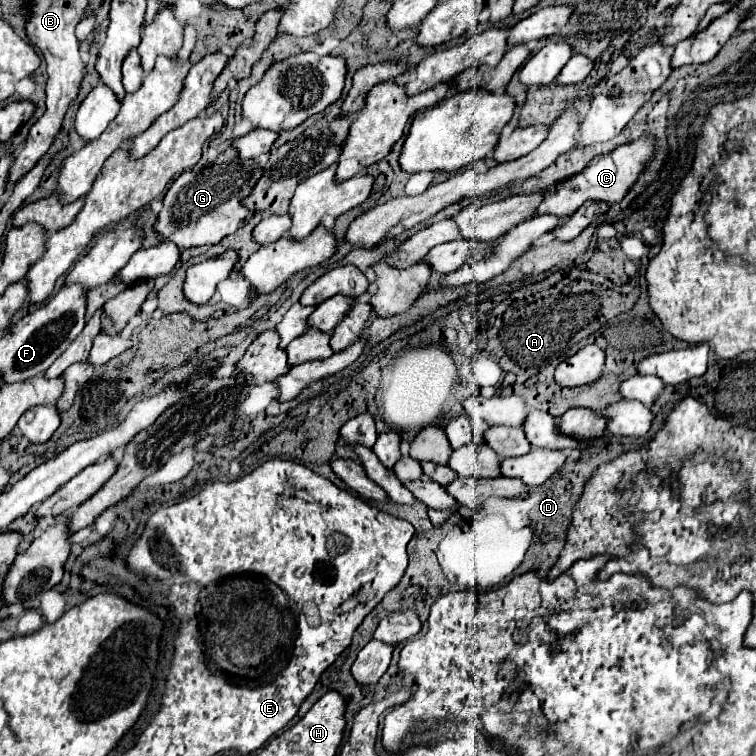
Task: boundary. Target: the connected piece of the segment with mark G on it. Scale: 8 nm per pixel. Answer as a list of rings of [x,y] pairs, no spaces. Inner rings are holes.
[[[234,148],[224,150],[212,166],[202,168],[200,172],[188,170],[182,172],[168,188],[162,200],[162,212],[154,224],[154,230],[168,242],[174,242],[180,250],[194,246],[218,244],[224,236],[242,228],[254,212],[246,210],[240,200],[250,194],[262,170],[254,160],[240,160]]]

